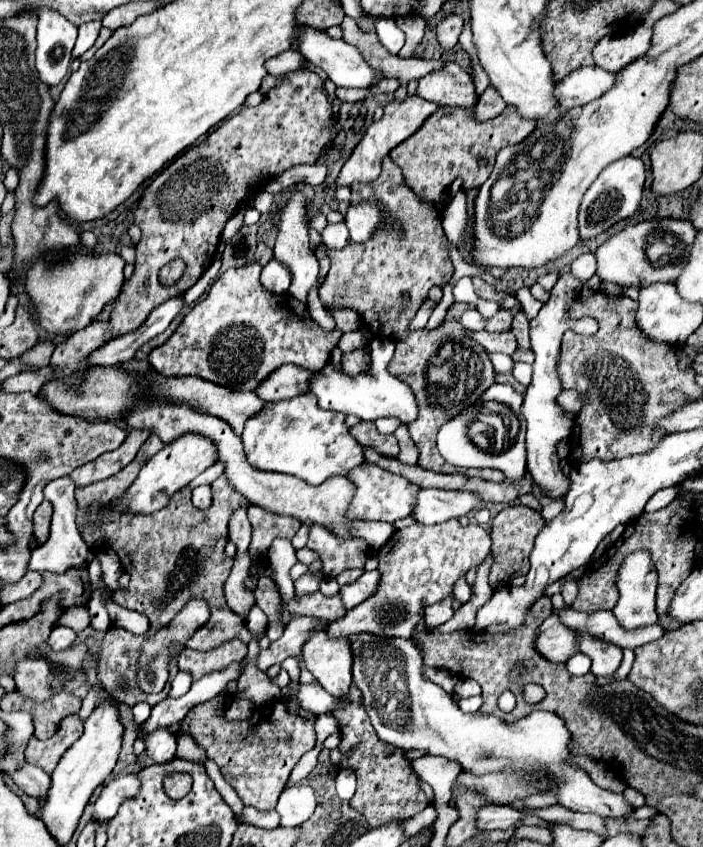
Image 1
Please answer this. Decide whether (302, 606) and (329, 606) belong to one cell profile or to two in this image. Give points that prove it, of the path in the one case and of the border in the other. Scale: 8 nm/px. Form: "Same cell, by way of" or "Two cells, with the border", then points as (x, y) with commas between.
Same cell, by way of (316, 612)

